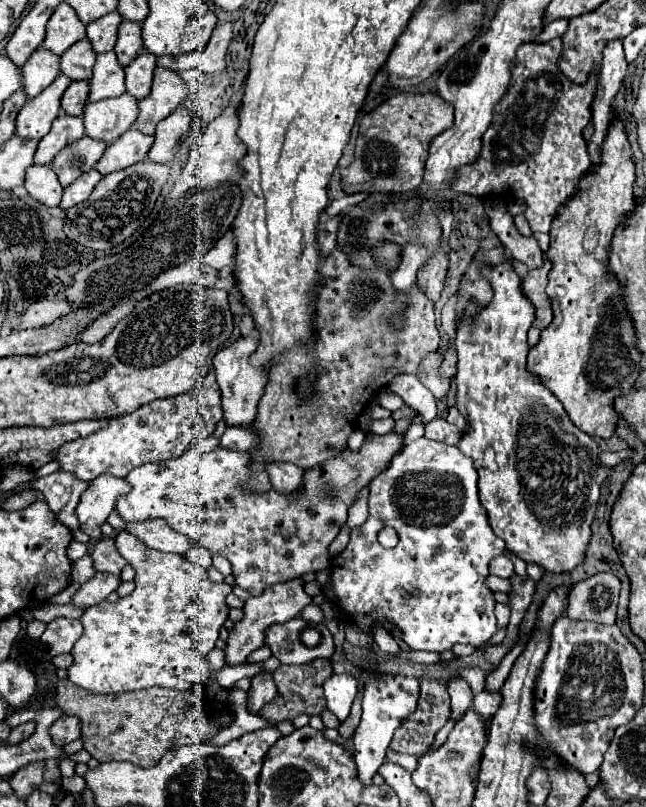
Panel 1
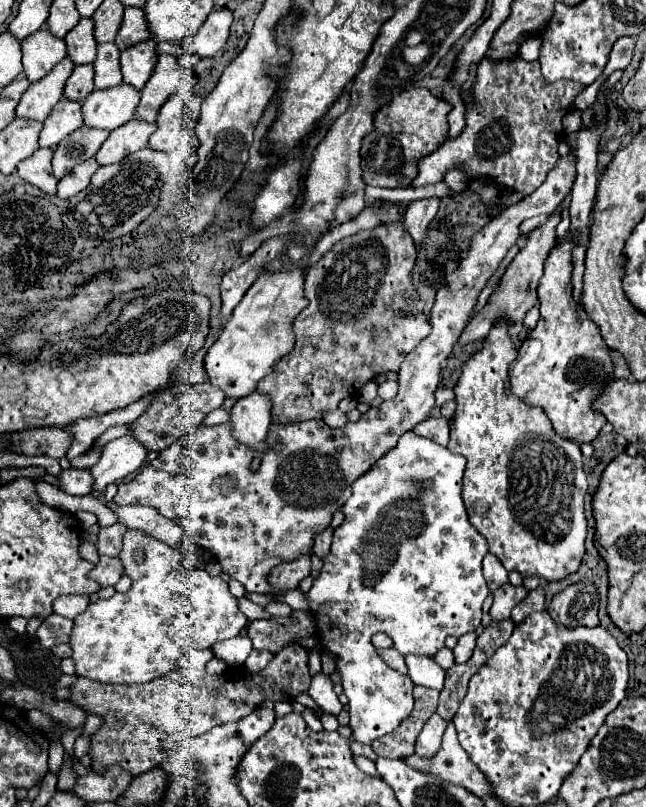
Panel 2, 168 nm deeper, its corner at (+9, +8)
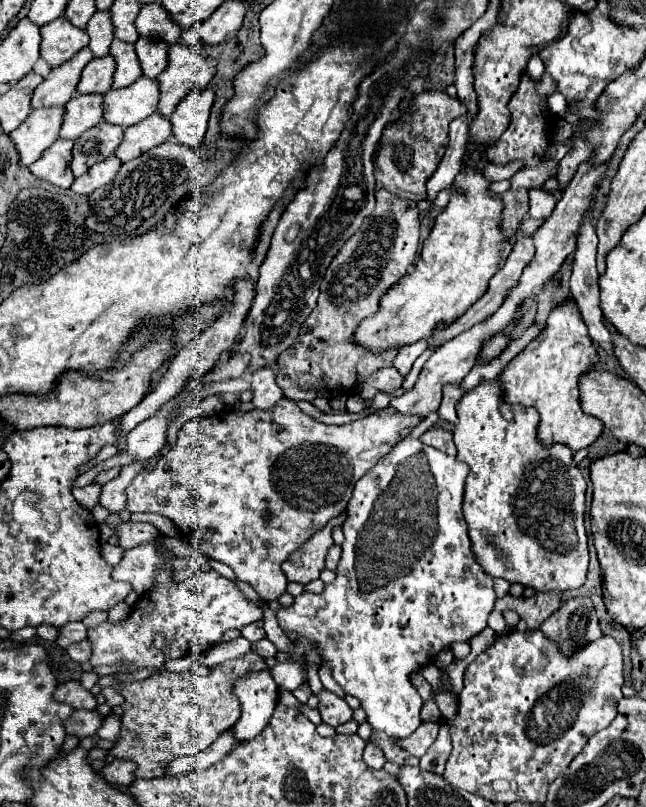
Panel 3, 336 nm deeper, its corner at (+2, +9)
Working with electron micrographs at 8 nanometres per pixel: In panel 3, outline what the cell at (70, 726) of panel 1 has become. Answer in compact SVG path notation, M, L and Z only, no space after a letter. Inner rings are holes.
M70 680L70 682L60 684L56 690L56 700L66 702L74 708L86 708L86 710L94 710L98 706L94 694L86 688L82 688L82 684L78 680Z

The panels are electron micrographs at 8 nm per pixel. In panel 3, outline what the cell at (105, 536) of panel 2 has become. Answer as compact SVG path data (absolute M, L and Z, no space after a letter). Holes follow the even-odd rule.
M124 522L118 528L120 546L126 548L126 550L140 546L140 544L146 544L146 542L154 540L158 534L160 534L158 528L152 526L152 524L146 524L146 522Z

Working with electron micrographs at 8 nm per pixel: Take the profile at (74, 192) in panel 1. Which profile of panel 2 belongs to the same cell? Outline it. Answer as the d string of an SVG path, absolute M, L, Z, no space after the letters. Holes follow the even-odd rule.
M89 159L81 165L75 165L71 173L67 173L63 179L59 179L57 183L57 195L61 199L69 199L73 195L77 195L79 191L83 191L89 181L91 181L91 175L97 171L97 161L95 159Z

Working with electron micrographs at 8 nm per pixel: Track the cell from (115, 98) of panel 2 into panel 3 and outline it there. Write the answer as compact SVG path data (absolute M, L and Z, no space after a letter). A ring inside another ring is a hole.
M140 76L134 84L104 94L104 120L122 128L134 126L156 112L158 84L148 76Z

